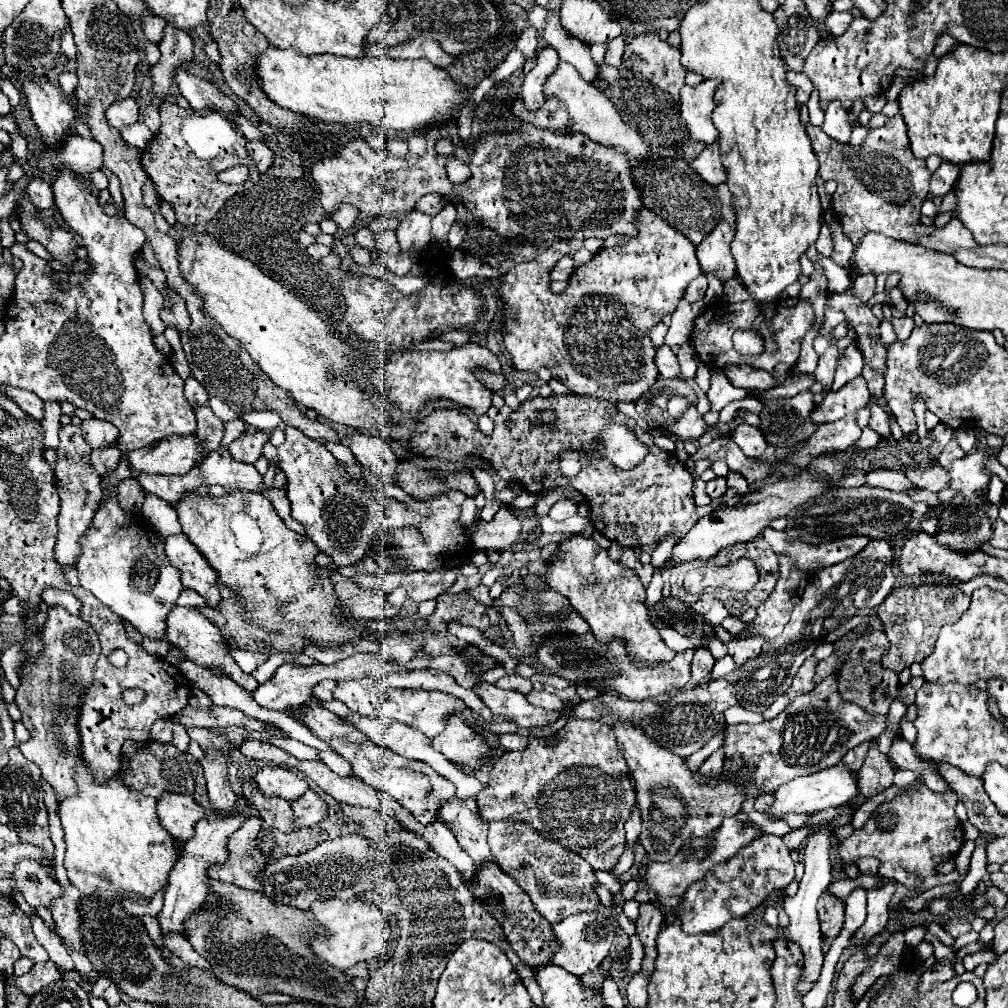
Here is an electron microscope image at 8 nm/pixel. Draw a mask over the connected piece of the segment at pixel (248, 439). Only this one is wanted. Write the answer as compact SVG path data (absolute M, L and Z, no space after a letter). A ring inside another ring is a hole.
M260 430L256 432L246 432L242 434L238 440L234 440L228 450L230 450L230 456L234 460L240 460L240 462L248 462L248 464L254 464L260 456L262 456L262 446L268 442L268 436Z

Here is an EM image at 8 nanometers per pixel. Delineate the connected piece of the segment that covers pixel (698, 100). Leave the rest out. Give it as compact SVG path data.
M704 80L698 86L684 86L680 92L680 114L688 126L688 132L694 140L710 144L718 138L718 132L710 120L710 112L714 110L714 90L716 90L716 80Z

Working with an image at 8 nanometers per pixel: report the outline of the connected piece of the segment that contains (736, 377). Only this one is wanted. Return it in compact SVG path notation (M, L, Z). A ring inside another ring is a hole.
M728 366L724 372L726 372L728 380L738 388L766 390L766 388L774 386L774 380L768 372L754 370L754 368L748 368L748 366Z

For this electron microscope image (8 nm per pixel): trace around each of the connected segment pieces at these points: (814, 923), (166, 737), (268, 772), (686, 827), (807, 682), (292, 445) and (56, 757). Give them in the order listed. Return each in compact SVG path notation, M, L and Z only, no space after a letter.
M820 830L818 834L812 834L806 842L806 850L802 854L804 858L804 878L800 880L800 888L794 896L784 896L784 912L790 918L790 924L786 928L786 936L790 936L790 940L798 940L798 944L804 950L804 980L802 984L798 984L798 988L802 988L802 992L806 994L812 988L812 982L816 982L824 956L822 956L822 942L820 942L820 926L818 926L818 916L816 916L816 902L820 898L820 894L824 892L824 888L830 884L832 880L832 860L830 860L830 848L832 848L832 840L830 840L830 830Z
M170 718L156 720L156 722L152 724L150 738L152 738L152 740L158 740L158 742L172 742L172 720L170 720Z
M264 766L256 774L256 782L264 796L278 796L288 802L296 802L308 790L308 782L302 776L280 766Z
M630 722L616 726L614 732L618 736L618 748L624 754L636 782L636 802L642 814L640 844L644 846L650 862L670 860L682 848L686 838L710 836L724 818L738 814L740 804L744 802L744 792L738 788L738 782L708 778L702 782L712 782L712 788L708 784L700 784L694 772L686 768L684 758L670 754Z
M814 656L806 658L806 662L800 666L798 674L794 676L794 682L790 686L790 690L786 690L786 696L788 698L794 698L794 696L800 696L802 692L810 692L814 688L814 676L816 676L816 666L818 666L818 660Z
M290 426L284 428L284 434L286 440L278 446L278 458L280 468L288 478L286 496L290 500L290 514L304 526L306 536L314 542L314 546L320 552L326 552L336 566L360 564L372 548L372 536L378 530L404 528L408 524L418 528L428 544L434 540L468 540L468 532L460 524L460 506L446 494L434 494L430 500L424 500L430 510L428 516L422 516L410 504L396 498L378 502L360 480L338 466L338 460L326 450L326 446Z
M54 606L48 610L48 618L44 624L44 640L46 648L42 650L40 660L30 660L20 668L20 688L16 690L14 702L22 712L22 722L30 732L30 740L20 744L22 754L38 764L42 776L56 790L58 800L62 796L72 796L74 780L72 766L74 756L60 754L56 750L58 742L68 748L78 750L78 732L74 728L74 716L78 716L78 696L82 696L82 688L90 684L94 664L100 656L100 642L90 624L86 624L80 616L68 614L62 606Z

